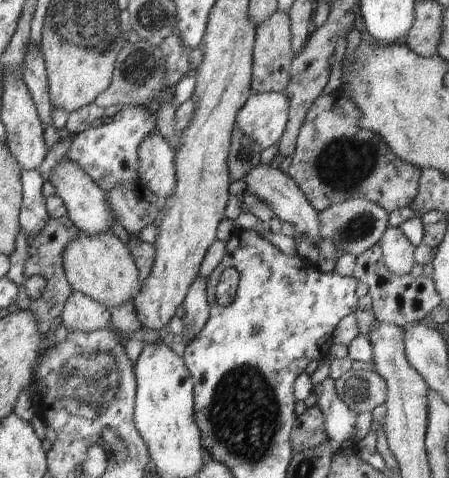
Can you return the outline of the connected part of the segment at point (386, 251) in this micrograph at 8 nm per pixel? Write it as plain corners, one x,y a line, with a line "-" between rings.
388,226
382,234
378,245
383,251
386,267
398,277
410,274
414,265
415,247
407,240
400,228

